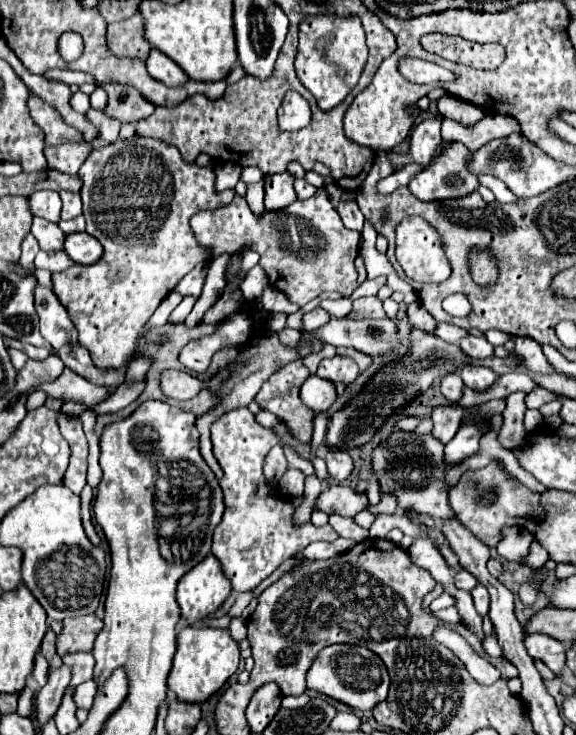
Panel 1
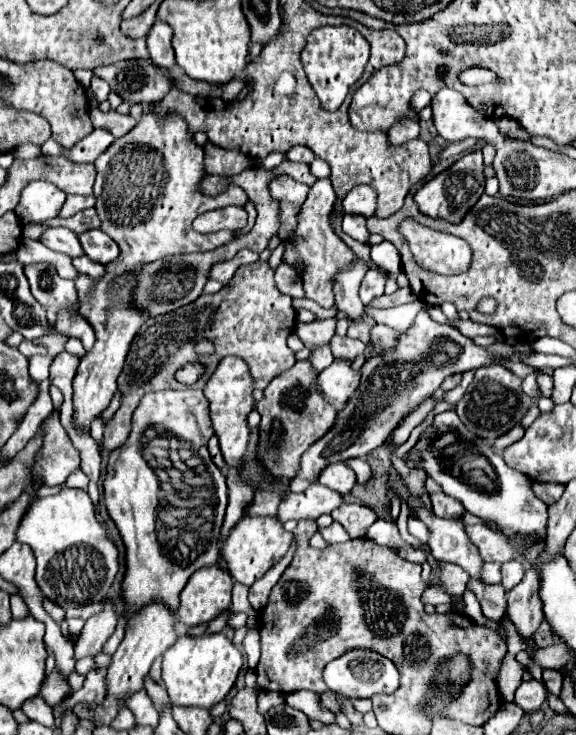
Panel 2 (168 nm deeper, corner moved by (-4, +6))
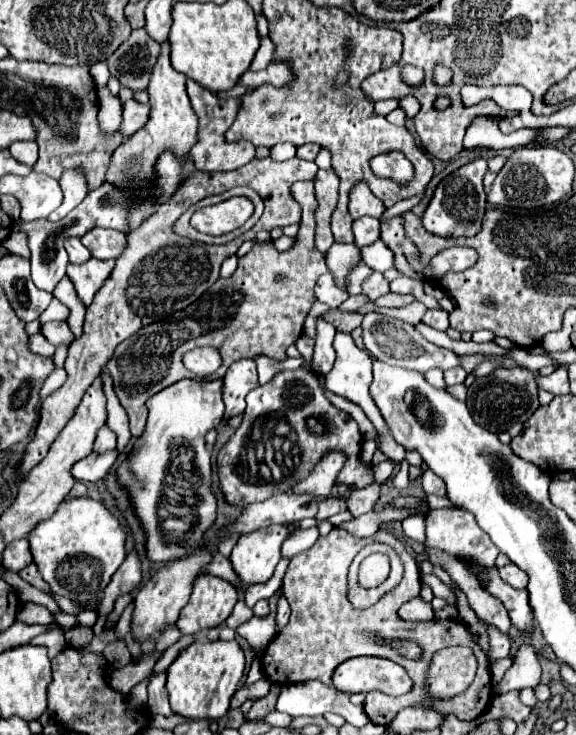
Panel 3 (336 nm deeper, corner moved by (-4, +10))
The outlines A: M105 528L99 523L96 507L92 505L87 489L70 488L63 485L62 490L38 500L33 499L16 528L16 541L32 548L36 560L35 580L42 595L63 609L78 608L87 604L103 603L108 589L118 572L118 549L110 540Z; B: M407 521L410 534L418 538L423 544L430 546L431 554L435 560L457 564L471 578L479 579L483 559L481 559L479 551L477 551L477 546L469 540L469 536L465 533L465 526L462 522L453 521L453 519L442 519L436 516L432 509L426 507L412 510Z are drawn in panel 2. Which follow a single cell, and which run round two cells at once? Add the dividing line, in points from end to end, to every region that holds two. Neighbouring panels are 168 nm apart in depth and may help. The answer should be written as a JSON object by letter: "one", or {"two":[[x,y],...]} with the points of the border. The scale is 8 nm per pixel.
{"A":"one","B":{"two":[[412,511],[428,530],[427,543]]}}

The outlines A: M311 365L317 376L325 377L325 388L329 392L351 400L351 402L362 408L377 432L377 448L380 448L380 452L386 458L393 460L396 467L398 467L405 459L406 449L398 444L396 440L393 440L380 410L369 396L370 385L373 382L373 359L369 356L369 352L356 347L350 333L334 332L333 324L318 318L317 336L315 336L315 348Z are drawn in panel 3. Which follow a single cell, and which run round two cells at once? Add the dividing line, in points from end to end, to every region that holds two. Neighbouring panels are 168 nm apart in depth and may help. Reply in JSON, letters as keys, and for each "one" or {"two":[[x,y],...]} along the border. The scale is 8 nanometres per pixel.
{"A":{"two":[[334,332],[332,344],[335,358],[325,376]]}}

